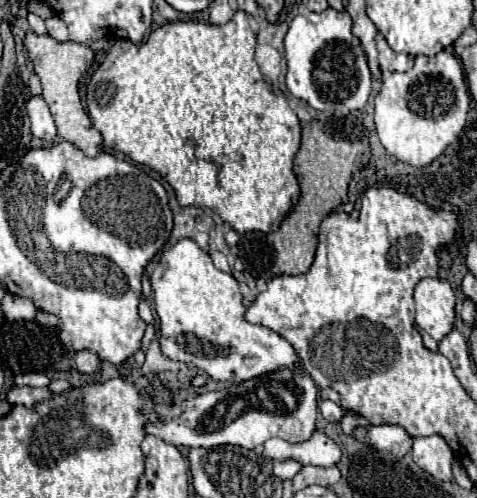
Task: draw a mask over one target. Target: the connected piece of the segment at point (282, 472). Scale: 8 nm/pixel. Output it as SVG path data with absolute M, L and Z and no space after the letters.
M288 458L288 460L274 460L274 474L280 478L280 480L288 480L288 478L294 478L298 472L300 472L300 462Z

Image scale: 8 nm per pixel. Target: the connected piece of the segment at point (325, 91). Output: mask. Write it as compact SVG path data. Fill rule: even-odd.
M326 8L316 14L298 14L286 34L288 74L286 86L292 96L306 100L316 110L362 110L370 98L372 76L360 40L352 34L352 18L346 10Z

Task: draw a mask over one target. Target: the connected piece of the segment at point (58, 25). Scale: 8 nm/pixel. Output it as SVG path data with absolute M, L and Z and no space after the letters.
M58 16L48 18L46 20L46 28L48 28L48 34L54 40L58 40L58 42L66 42L68 40L68 28L66 28L66 24L64 24L62 18L58 18Z

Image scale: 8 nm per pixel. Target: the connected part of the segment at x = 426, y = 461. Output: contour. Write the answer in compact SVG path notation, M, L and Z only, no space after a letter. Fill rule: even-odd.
M440 436L414 438L412 458L424 472L434 476L436 480L442 480L442 482L454 480L452 450L448 448L446 440L442 440Z

